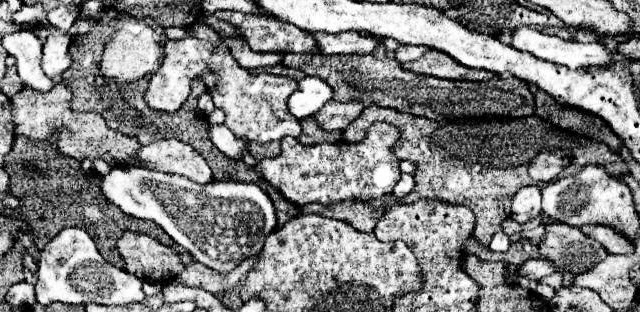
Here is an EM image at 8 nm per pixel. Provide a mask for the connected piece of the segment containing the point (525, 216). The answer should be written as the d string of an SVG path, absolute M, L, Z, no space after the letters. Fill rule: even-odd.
M525 186L521 188L513 198L513 220L517 222L529 222L535 216L541 214L541 188L539 186Z

